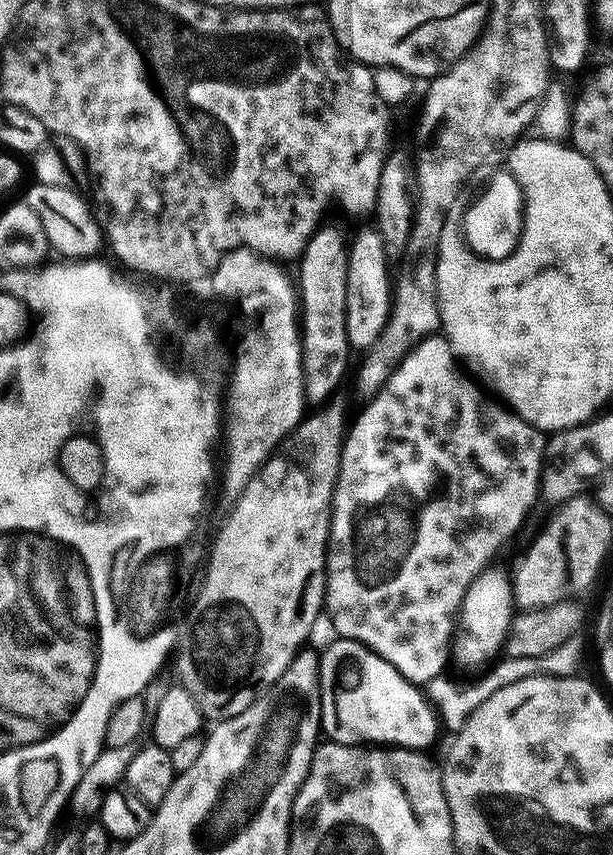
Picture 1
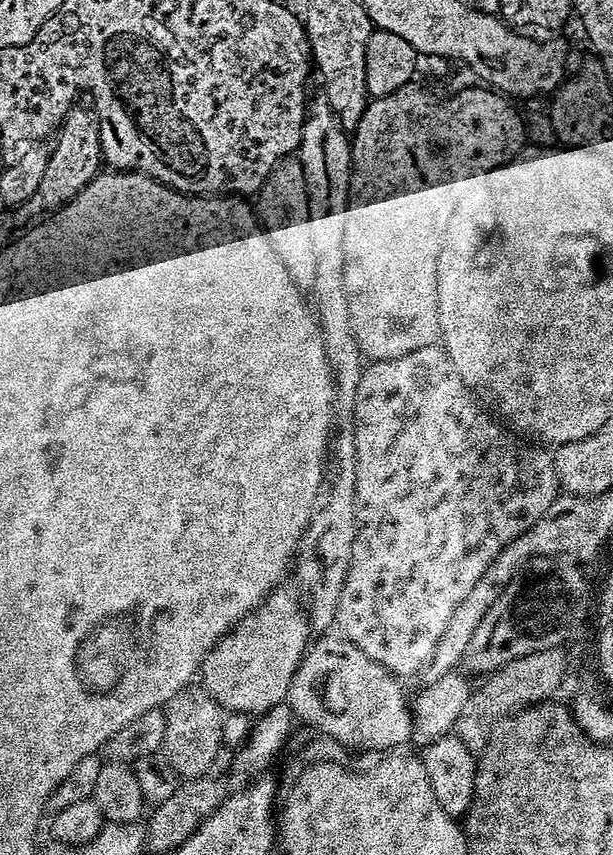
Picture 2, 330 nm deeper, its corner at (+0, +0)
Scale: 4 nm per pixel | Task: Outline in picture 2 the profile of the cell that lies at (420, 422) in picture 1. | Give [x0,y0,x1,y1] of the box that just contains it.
[336,343,558,678]

